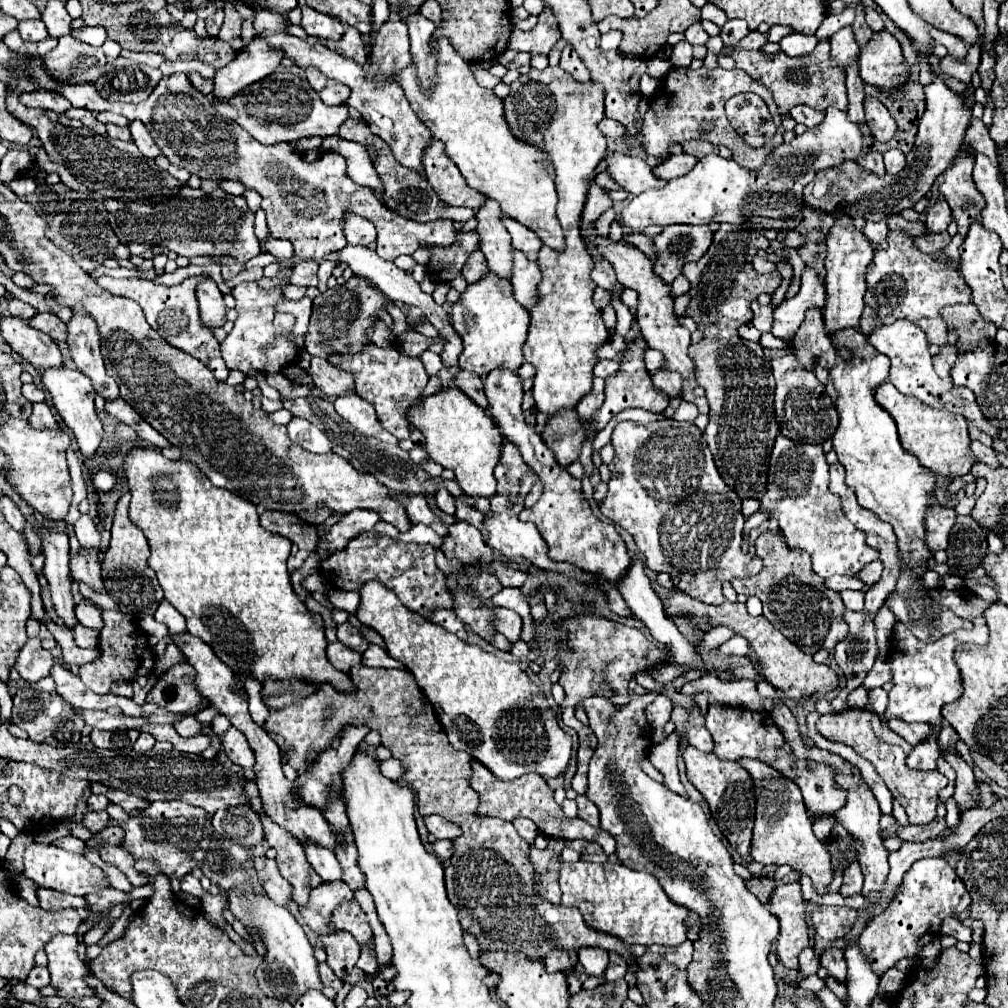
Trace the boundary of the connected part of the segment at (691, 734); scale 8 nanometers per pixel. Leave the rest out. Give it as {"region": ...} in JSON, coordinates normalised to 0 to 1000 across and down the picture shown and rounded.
{"region":[[[687,719],[683,725],[681,725],[681,733],[687,741],[694,743],[694,745],[706,745],[708,743],[708,737],[706,737],[706,731],[702,727],[702,723],[698,719]]]}

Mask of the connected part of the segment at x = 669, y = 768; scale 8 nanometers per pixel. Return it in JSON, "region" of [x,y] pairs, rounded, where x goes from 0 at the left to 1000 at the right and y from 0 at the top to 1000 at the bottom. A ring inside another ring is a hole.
{"region":[[[671,727],[661,731],[661,735],[647,739],[643,753],[651,763],[655,763],[659,767],[659,777],[663,783],[667,783],[675,789],[681,789],[681,783],[677,781],[677,777],[673,773],[673,761],[671,761],[671,755],[673,755],[673,731],[671,731]]]}

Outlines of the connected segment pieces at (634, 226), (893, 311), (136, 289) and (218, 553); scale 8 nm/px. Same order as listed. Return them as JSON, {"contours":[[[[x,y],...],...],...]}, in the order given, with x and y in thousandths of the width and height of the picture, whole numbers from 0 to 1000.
{"contours":[[[[821,106],[819,118],[800,132],[786,138],[786,142],[776,142],[766,150],[762,162],[756,170],[740,170],[732,166],[728,158],[718,158],[710,152],[700,154],[690,162],[690,166],[667,180],[657,188],[643,188],[617,207],[615,223],[621,229],[639,229],[643,223],[696,223],[696,221],[742,221],[752,229],[774,229],[788,227],[796,219],[798,195],[796,188],[808,178],[808,172],[819,166],[829,166],[833,160],[847,158],[855,152],[855,132],[849,122],[845,122],[839,110]]],[[[883,229],[881,245],[869,249],[865,261],[861,263],[859,283],[861,287],[857,293],[857,301],[869,309],[877,322],[887,320],[889,316],[899,316],[911,322],[919,330],[921,338],[929,340],[931,344],[937,344],[940,334],[940,326],[931,309],[937,303],[962,299],[962,289],[956,277],[952,277],[952,271],[942,265],[940,255],[935,251],[933,259],[923,255],[921,251],[915,251],[907,241],[907,233],[893,229]]],[[[99,273],[95,279],[99,285],[109,289],[111,293],[133,297],[143,307],[143,313],[145,313],[145,318],[149,320],[149,324],[153,328],[157,328],[157,332],[163,338],[167,338],[175,346],[198,356],[212,370],[212,374],[216,378],[224,378],[228,368],[218,354],[218,342],[216,342],[214,334],[210,332],[210,328],[206,324],[202,324],[202,320],[198,318],[196,299],[192,293],[192,285],[198,279],[198,275],[188,275],[177,283],[171,283],[171,285],[155,283],[155,281],[145,279],[145,277],[113,277],[109,273]]],[[[131,445],[127,451],[125,451],[125,459],[123,459],[123,467],[125,467],[125,473],[127,473],[127,481],[129,481],[129,489],[131,489],[131,495],[129,495],[129,517],[133,521],[137,521],[141,525],[141,529],[145,531],[147,535],[147,541],[149,541],[149,555],[147,555],[147,561],[153,564],[155,572],[157,572],[157,578],[163,586],[163,592],[169,600],[173,600],[177,604],[179,610],[183,610],[185,614],[185,620],[187,620],[187,626],[200,634],[202,638],[206,638],[214,652],[226,660],[232,668],[236,670],[248,670],[252,674],[256,674],[258,678],[262,678],[264,674],[272,674],[272,676],[280,676],[280,674],[298,674],[298,676],[304,676],[304,678],[312,678],[312,680],[319,680],[319,678],[327,678],[335,688],[349,688],[351,682],[349,682],[349,676],[343,668],[331,664],[323,652],[323,632],[321,632],[321,618],[319,618],[319,612],[315,608],[308,608],[302,598],[298,596],[298,592],[292,588],[290,584],[290,578],[288,578],[288,570],[284,566],[284,555],[288,553],[288,535],[284,533],[278,533],[278,531],[270,531],[266,529],[264,525],[258,523],[258,517],[256,517],[256,507],[254,507],[254,501],[246,499],[244,495],[238,495],[236,491],[230,491],[228,487],[224,485],[218,485],[218,483],[212,483],[208,479],[206,473],[200,471],[200,467],[192,461],[192,459],[187,459],[187,457],[169,457],[165,455],[159,447],[155,445]]]]}

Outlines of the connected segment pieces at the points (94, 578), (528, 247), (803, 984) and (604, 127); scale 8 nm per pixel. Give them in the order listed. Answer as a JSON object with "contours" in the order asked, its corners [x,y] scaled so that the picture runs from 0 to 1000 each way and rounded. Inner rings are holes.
{"contours":[[[[79,547],[79,551],[69,553],[69,564],[71,574],[77,574],[77,578],[85,578],[93,586],[103,586],[101,572],[99,572],[99,559],[97,559],[97,547]]],[[[498,213],[496,219],[500,221],[500,225],[504,227],[504,231],[506,231],[506,235],[508,235],[508,245],[514,247],[514,249],[518,249],[526,259],[532,259],[534,247],[538,245],[536,235],[534,235],[528,227],[516,223],[514,219],[510,219],[510,217],[502,215],[502,213]]],[[[806,967],[798,971],[793,975],[793,979],[811,985],[813,981],[817,980],[817,971],[812,969],[811,967]]],[[[599,116],[599,118],[593,122],[593,128],[597,130],[599,136],[619,136],[619,132],[621,132],[621,126],[617,126],[617,122],[607,120],[607,118],[603,118],[603,116]]]]}

